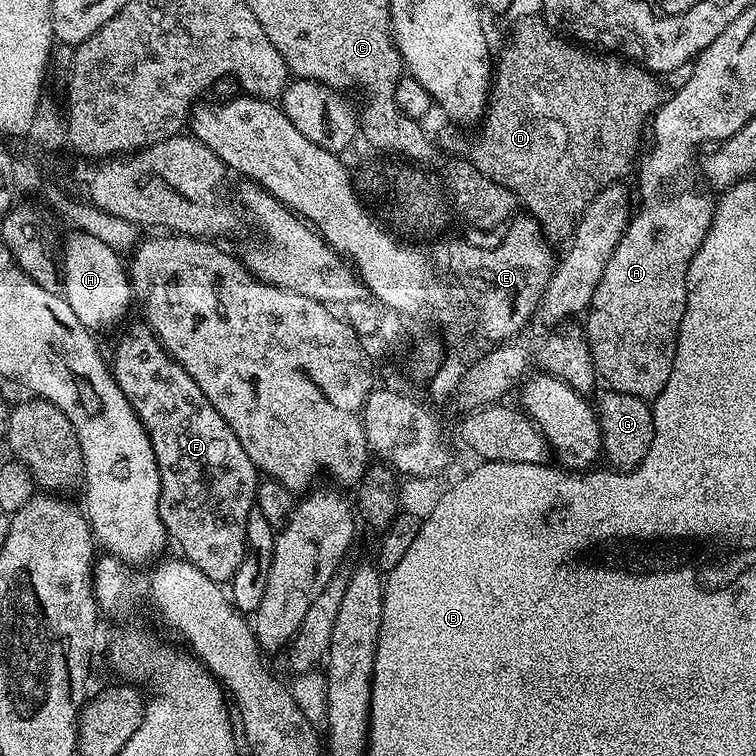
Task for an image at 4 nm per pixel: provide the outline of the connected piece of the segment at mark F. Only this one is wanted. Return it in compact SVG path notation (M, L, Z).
M147 323L132 324L116 340L110 367L122 394L136 411L146 434L152 443L154 458L160 471L160 517L164 531L176 539L183 559L190 561L206 578L216 584L227 585L234 578L238 566L242 566L246 542L246 518L256 502L258 473L250 462L242 442L234 438L234 430L214 410L214 406L202 394L198 382L182 370L182 366L160 344L160 340Z

